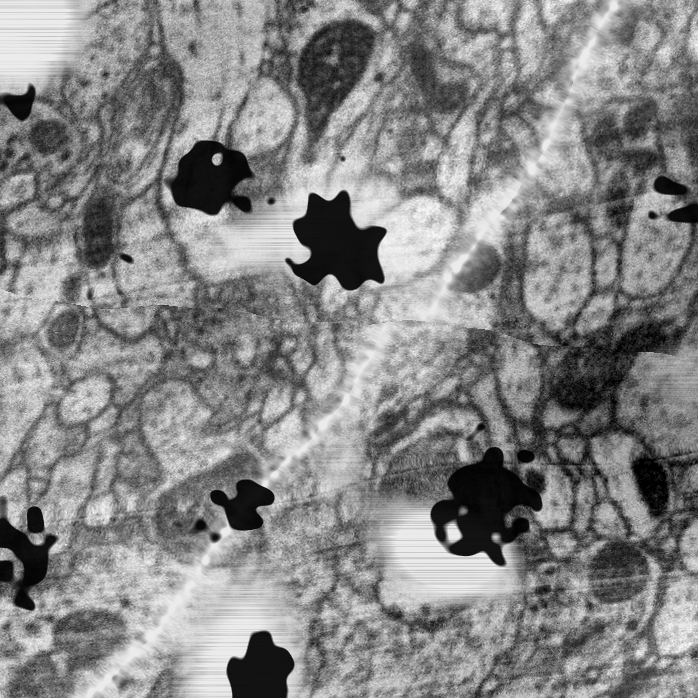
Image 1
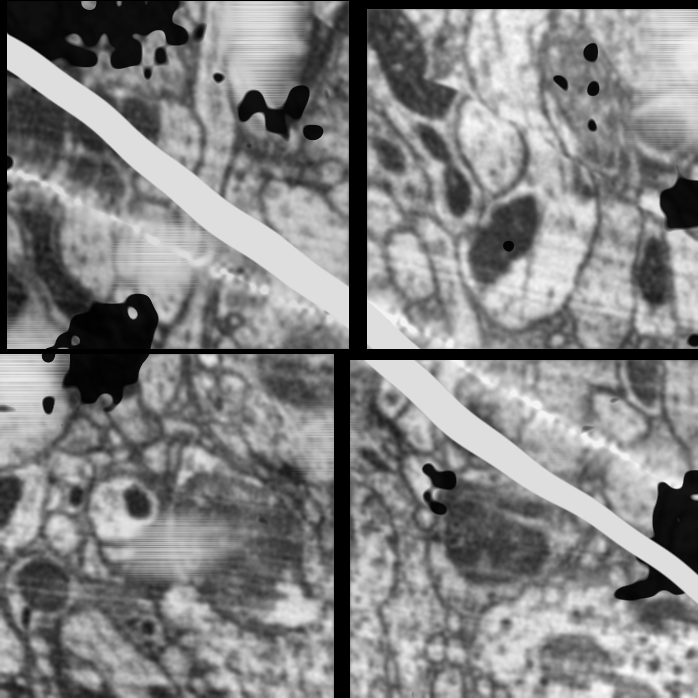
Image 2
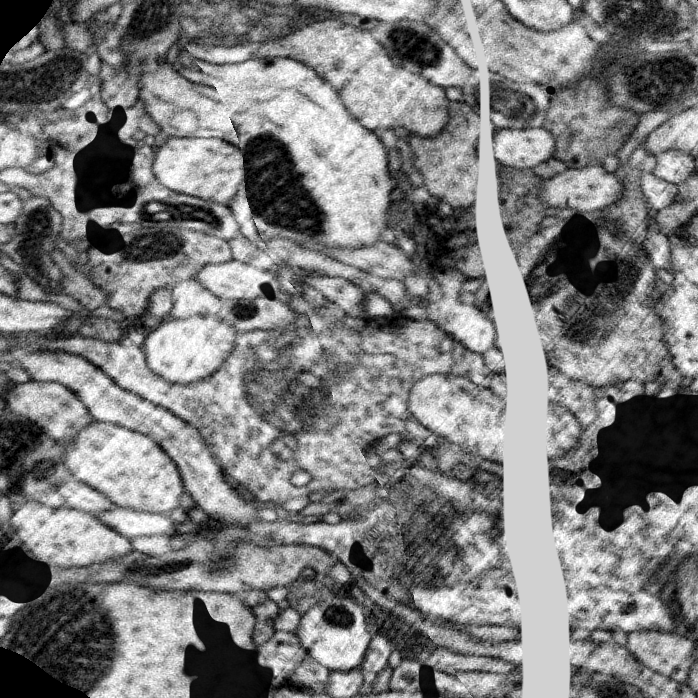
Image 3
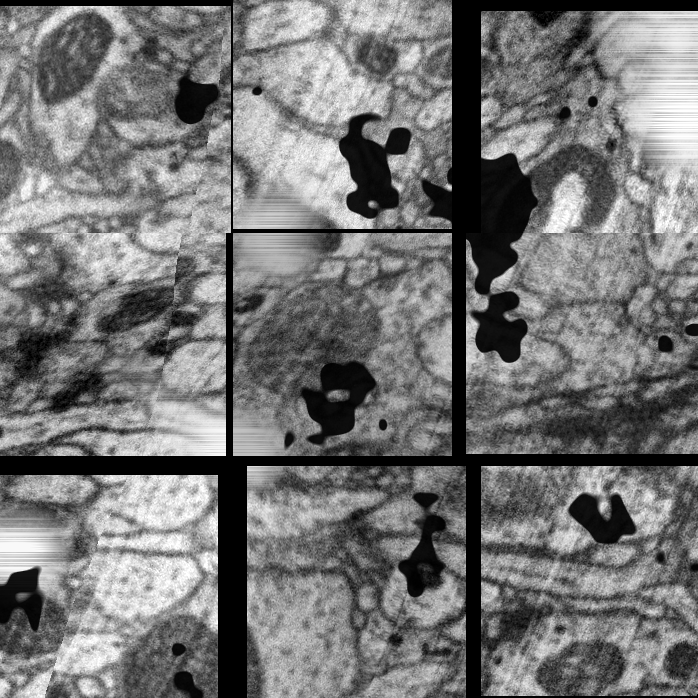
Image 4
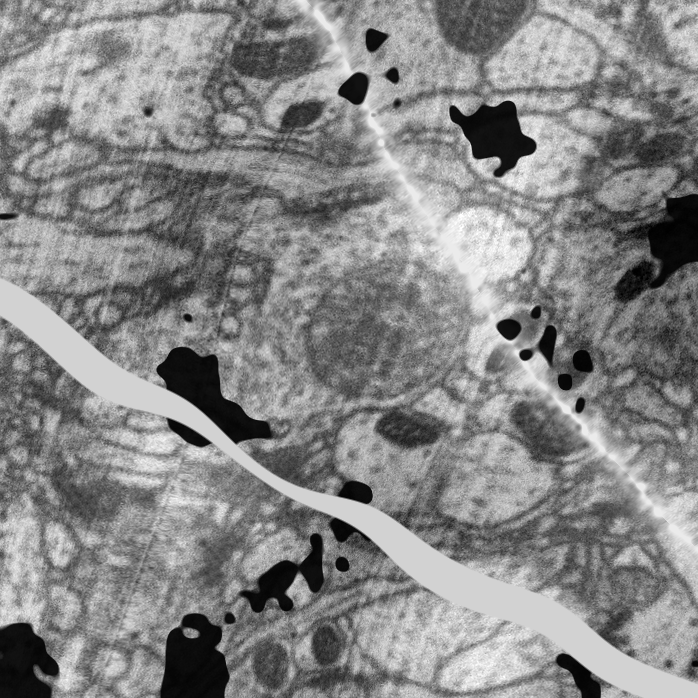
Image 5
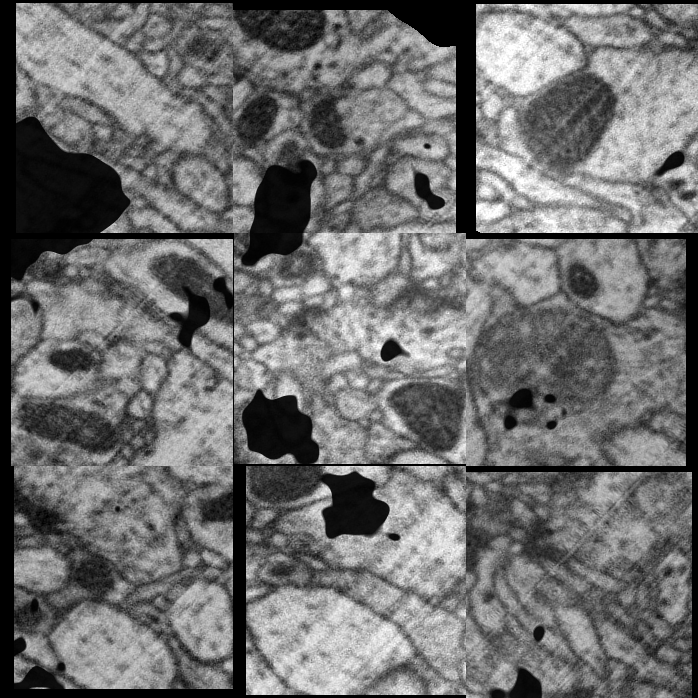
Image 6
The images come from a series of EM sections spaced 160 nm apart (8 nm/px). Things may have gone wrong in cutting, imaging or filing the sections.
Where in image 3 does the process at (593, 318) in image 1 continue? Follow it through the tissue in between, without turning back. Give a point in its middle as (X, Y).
(132, 523)

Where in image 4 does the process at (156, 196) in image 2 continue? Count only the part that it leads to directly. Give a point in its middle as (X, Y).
(50, 481)

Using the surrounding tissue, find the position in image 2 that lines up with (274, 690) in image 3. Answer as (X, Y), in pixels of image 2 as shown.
(33, 476)

